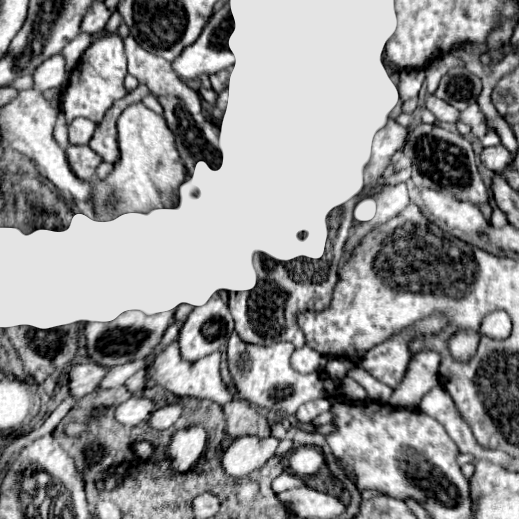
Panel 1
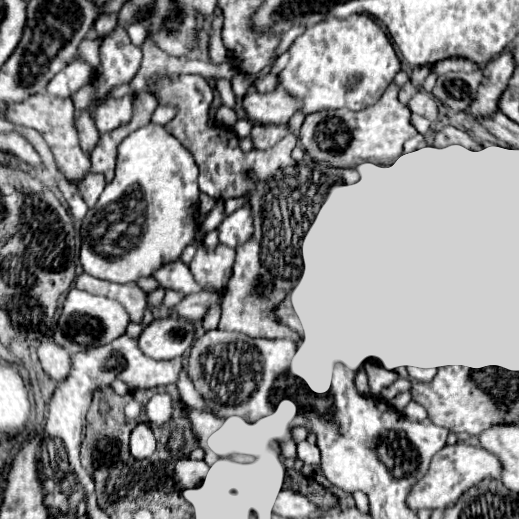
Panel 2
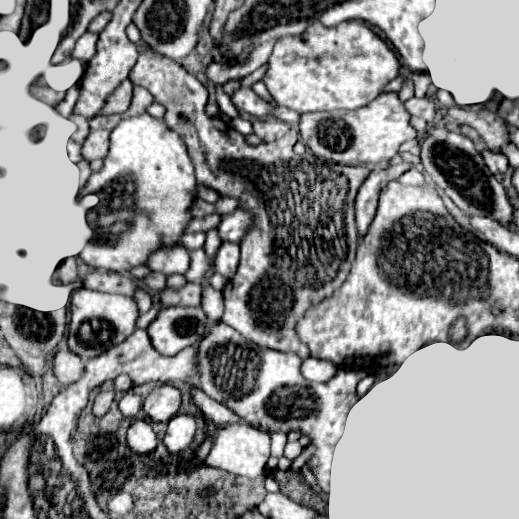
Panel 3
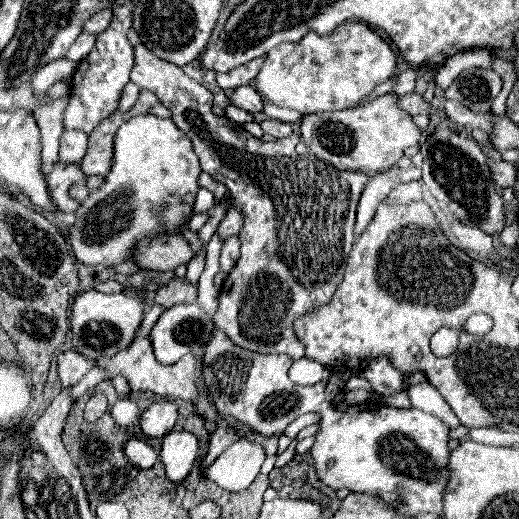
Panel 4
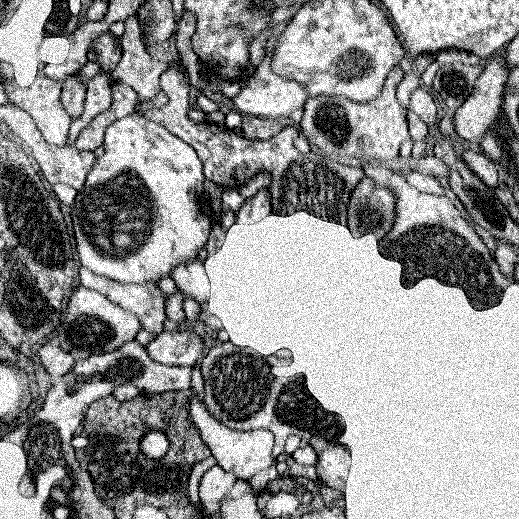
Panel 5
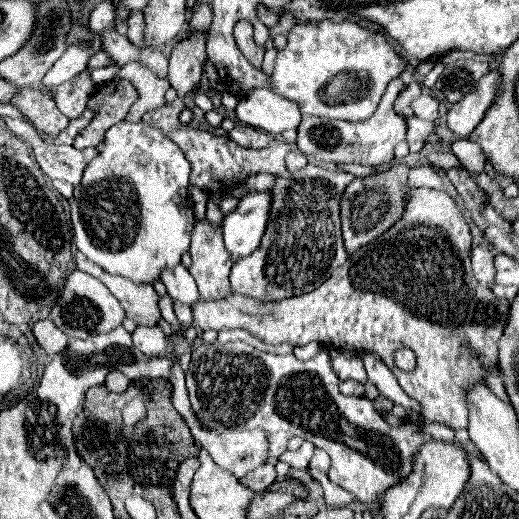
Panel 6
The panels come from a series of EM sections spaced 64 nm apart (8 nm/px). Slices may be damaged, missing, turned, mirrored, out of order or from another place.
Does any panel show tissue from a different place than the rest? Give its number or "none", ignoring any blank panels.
none

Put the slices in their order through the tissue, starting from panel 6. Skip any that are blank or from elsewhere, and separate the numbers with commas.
6, 5, 2, 3, 4, 1

